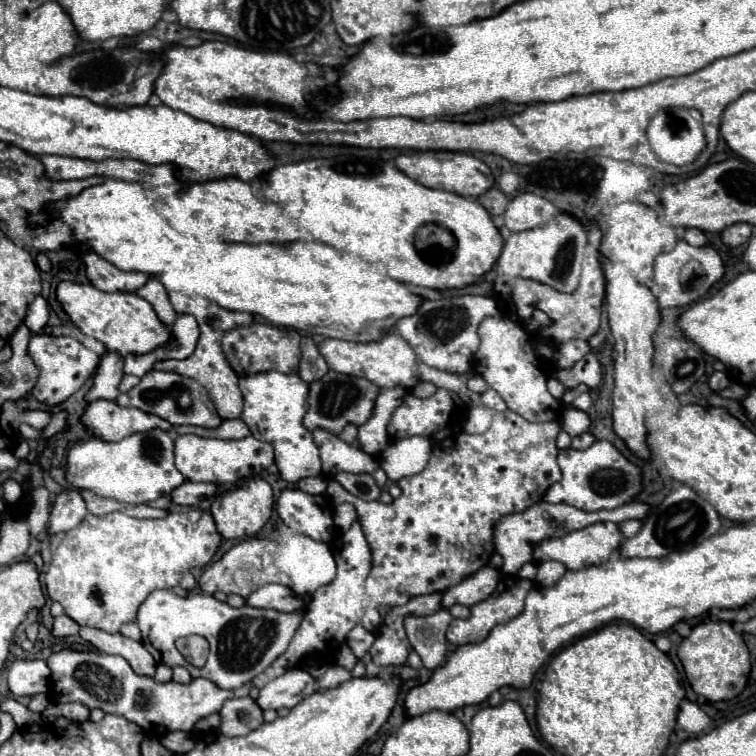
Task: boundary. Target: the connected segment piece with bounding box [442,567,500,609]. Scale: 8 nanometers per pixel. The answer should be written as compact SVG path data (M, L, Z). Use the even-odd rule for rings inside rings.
M482 567L478 573L466 577L462 583L444 591L442 607L450 609L452 605L476 605L492 595L500 579L500 571L494 567Z

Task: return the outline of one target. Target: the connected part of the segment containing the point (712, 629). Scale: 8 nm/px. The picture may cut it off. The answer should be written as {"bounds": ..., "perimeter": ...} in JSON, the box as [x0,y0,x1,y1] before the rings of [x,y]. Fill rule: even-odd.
{"bounds":[678,621,750,701],"perimeter":[[[708,621],[692,629],[678,647],[686,677],[692,689],[708,701],[726,701],[740,695],[750,675],[750,653],[742,637],[732,629],[728,621]]]}

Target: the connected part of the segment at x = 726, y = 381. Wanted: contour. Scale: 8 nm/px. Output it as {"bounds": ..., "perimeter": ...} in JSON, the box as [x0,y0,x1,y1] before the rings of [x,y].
{"bounds":[710,373,730,391],"perimeter":[[[712,373],[712,377],[710,377],[710,387],[714,389],[714,391],[722,391],[724,387],[728,387],[730,385],[730,377],[728,377],[728,373]]]}

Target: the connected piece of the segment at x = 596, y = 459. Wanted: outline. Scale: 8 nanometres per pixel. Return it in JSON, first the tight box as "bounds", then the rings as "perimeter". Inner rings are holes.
{"bounds":[544,441,642,511],"perimeter":[[[596,441],[584,451],[562,449],[558,455],[558,465],[562,469],[562,479],[546,491],[544,499],[548,503],[568,503],[582,511],[616,509],[632,501],[642,491],[642,469],[628,461],[608,441]]]}

